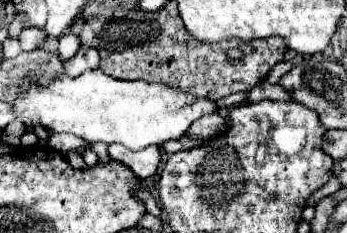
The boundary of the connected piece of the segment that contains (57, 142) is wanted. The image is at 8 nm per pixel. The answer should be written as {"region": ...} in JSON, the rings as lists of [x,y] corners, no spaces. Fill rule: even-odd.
{"region":[[[52,135],[48,139],[48,145],[56,151],[74,151],[74,149],[88,149],[84,139],[78,139],[74,135]]]}

